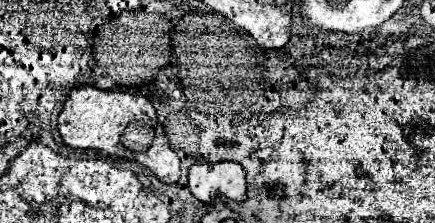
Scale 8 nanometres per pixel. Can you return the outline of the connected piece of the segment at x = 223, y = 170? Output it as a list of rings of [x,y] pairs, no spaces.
[[[217,162],[217,164],[195,164],[189,168],[189,190],[191,194],[201,200],[201,202],[209,202],[209,196],[217,194],[221,190],[221,194],[225,194],[231,200],[243,202],[245,200],[245,190],[247,190],[247,182],[245,182],[245,170],[235,164],[235,162]]]

